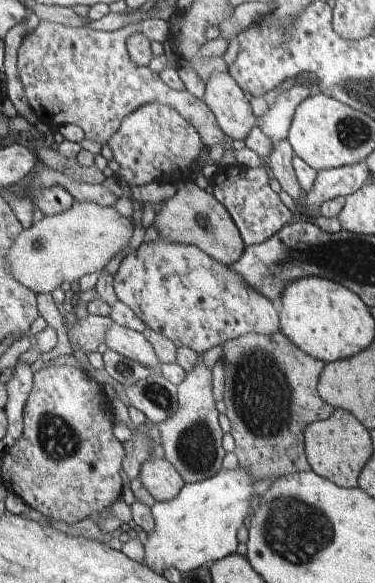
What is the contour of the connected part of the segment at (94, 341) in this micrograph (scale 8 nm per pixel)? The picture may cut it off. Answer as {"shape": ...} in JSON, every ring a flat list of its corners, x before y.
{"shape":[[92,313,81,320,69,318,69,339,72,339,74,347,82,345,83,349,87,349,87,353,98,351,100,345,108,341,108,331,114,323,116,321,113,317,104,317]]}

